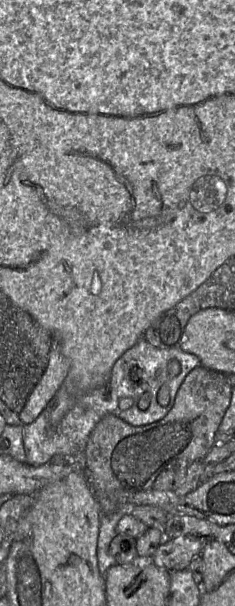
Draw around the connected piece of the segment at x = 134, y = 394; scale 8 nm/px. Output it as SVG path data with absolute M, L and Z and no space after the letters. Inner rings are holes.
M143 337L140 338L116 361L108 381L103 386L81 396L58 425L50 423L48 407L34 422L23 425L24 449L28 463L32 466L40 466L49 463L54 456L72 458L84 454L92 430L107 414L113 414L132 426L144 426L161 420L172 408L185 377L194 368L201 365L201 360L196 355L182 351L180 347L156 348ZM173 360L180 363L181 371L176 377L170 378L168 365ZM163 385L168 387L170 395L169 403L166 406L160 405L157 400L157 395ZM146 393L150 397L150 404L146 410L141 410L138 407L138 402ZM122 398L132 399L132 405L126 410L119 409L119 401Z

